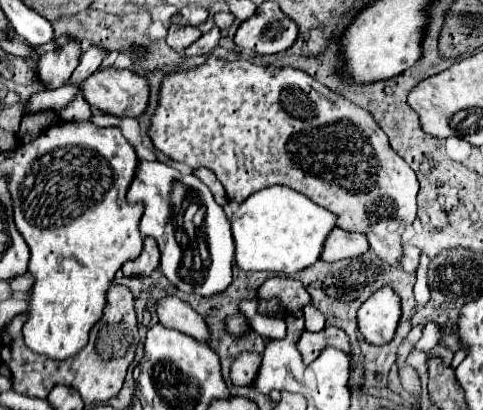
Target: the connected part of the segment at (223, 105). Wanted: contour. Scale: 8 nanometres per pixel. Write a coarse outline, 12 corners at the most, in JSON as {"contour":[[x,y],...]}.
{"contour":[[208,57],[148,135],[232,203],[286,185],[398,263],[418,179],[296,67]]}

